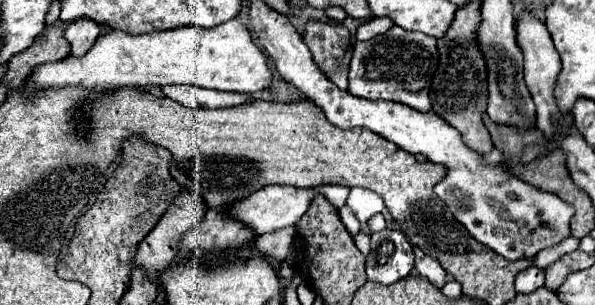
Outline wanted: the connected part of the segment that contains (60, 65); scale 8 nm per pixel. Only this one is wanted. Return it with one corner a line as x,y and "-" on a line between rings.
231,19
211,29
197,25
177,27
171,31
155,31
145,35
129,35
125,31
109,31
101,35
91,51
77,59
67,57
65,61
39,65
25,83
25,91
77,85
83,89
119,89
133,87
143,89
147,85
181,85
191,83
201,89
233,91
233,93
257,93
271,87
273,71
267,63
265,53
253,43
249,29
239,21

